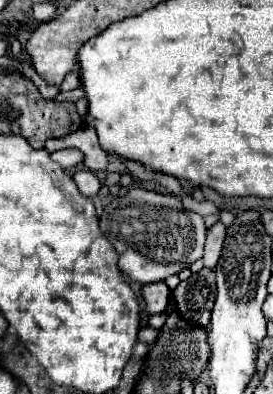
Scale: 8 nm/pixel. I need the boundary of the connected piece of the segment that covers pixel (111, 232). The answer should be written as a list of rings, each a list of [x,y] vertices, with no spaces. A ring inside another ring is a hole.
[[[131,187],[125,195],[111,199],[99,219],[101,231],[119,253],[119,269],[133,281],[147,285],[177,275],[203,257],[207,227],[203,217],[187,211],[179,197]]]

